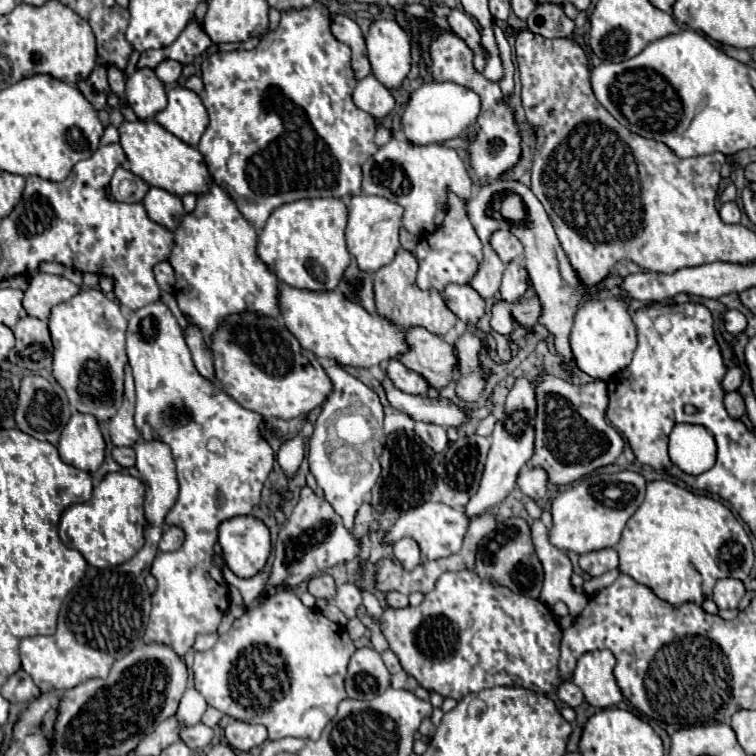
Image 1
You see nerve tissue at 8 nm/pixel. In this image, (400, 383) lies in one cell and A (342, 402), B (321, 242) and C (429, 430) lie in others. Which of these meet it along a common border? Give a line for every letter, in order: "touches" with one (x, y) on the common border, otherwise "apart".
A: apart
B: apart
C: apart

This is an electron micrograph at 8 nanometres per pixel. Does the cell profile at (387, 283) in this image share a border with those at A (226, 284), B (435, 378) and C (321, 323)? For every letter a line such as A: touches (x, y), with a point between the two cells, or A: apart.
A: apart
B: touches (426, 329)
C: touches (390, 320)

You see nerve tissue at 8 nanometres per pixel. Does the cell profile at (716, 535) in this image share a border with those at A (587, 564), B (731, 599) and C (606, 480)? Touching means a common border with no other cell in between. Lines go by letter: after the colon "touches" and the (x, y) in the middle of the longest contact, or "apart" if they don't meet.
A: touches (618, 556)
B: touches (724, 578)
C: touches (633, 513)

